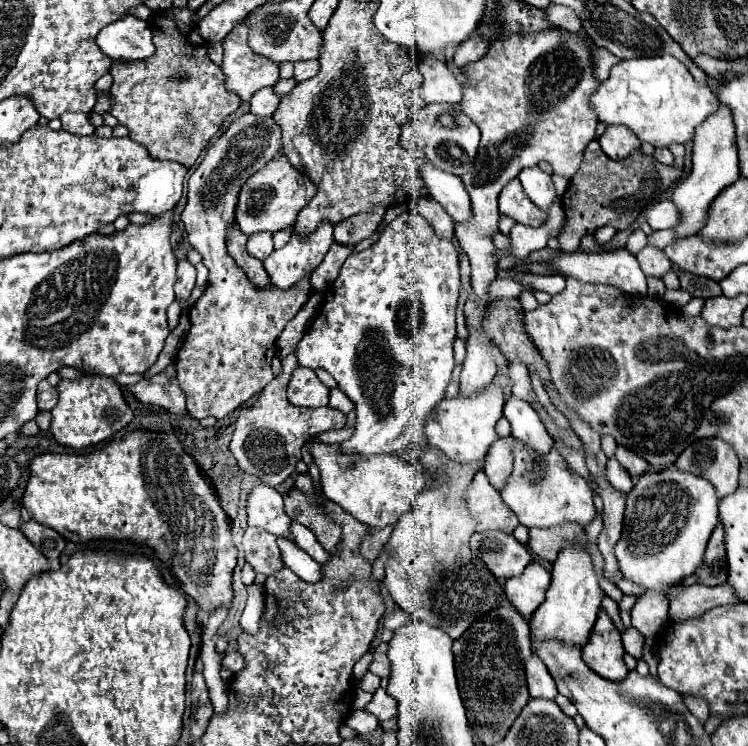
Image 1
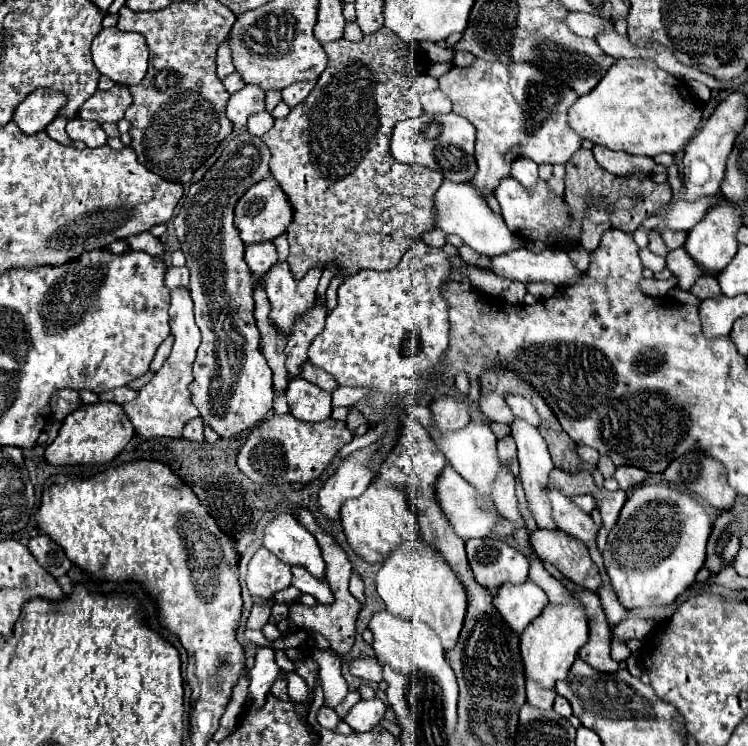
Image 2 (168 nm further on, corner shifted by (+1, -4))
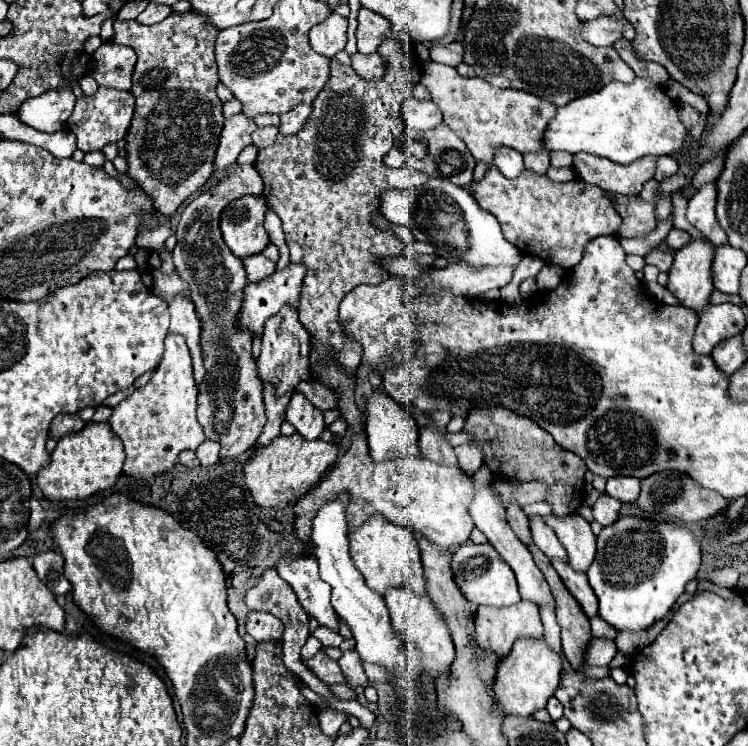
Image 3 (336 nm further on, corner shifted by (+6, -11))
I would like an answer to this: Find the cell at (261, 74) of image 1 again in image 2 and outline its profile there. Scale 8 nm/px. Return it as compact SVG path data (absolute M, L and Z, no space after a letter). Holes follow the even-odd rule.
M253 84L243 86L243 90L235 92L227 104L227 118L233 124L233 130L241 130L247 126L247 118L251 114L265 110L265 92L255 88Z

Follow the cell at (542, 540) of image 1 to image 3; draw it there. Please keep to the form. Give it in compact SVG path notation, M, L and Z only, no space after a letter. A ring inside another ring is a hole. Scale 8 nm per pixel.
M552 559L552 567L558 571L560 579L568 587L568 591L578 599L580 607L588 617L594 617L598 613L598 597L594 595L588 577L582 571L574 571L570 563L562 563L560 559Z

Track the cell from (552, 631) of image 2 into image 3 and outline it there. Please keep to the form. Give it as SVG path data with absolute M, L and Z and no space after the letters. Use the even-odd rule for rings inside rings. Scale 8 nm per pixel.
M518 639L506 659L500 661L494 693L496 701L502 705L506 715L522 715L530 717L534 711L546 707L546 701L554 695L560 683L562 671L562 655L556 653L548 643L542 639Z

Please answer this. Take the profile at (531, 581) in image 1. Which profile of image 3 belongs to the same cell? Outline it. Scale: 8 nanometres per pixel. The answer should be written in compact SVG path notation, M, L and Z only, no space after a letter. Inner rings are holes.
M518 601L510 607L478 607L476 611L476 643L488 651L494 651L498 657L506 657L512 651L512 645L520 637L540 639L542 637L542 621L538 615L538 605L530 601Z

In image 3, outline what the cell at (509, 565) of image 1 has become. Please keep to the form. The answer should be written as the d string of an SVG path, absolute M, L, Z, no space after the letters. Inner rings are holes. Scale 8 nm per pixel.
M486 543L486 545L462 545L452 557L452 571L454 571L454 579L460 587L460 591L466 595L466 599L470 603L504 607L504 605L514 605L520 601L514 571L496 553L496 549L490 543Z

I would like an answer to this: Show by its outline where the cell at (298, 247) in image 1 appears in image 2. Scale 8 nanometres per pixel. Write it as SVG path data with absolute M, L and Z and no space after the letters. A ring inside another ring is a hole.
M277 262L267 276L267 298L271 304L269 320L289 338L295 322L315 304L315 288L321 272L309 272L303 280L295 280L287 262Z

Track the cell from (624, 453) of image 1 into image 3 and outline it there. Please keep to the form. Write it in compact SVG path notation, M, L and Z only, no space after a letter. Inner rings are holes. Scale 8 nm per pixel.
M610 477L606 483L606 493L622 503L632 503L640 495L640 481L636 477Z

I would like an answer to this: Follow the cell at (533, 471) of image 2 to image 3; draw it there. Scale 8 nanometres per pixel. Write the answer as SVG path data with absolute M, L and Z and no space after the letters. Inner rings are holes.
M532 515L532 517L530 517L530 531L532 531L534 543L544 551L544 555L546 555L548 559L558 557L558 559L566 561L566 551L564 551L564 547L560 545L560 541L558 541L558 537L554 535L554 531L544 523L542 515Z

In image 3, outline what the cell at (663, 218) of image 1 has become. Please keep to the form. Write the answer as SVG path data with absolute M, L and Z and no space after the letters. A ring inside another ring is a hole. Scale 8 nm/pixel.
M714 183L704 185L690 201L686 209L686 219L690 225L694 225L706 239L710 239L714 245L726 245L728 235L722 231L722 227L716 221L714 207L716 207L716 187Z

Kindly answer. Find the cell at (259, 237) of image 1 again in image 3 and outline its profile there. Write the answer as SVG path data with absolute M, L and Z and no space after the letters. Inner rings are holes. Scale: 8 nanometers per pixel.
M250 255L250 257L244 257L242 259L244 261L244 267L246 267L246 273L248 273L248 281L262 281L264 277L268 277L268 275L272 275L274 273L274 269L276 269L276 265L270 261L270 259L266 259L264 255Z

